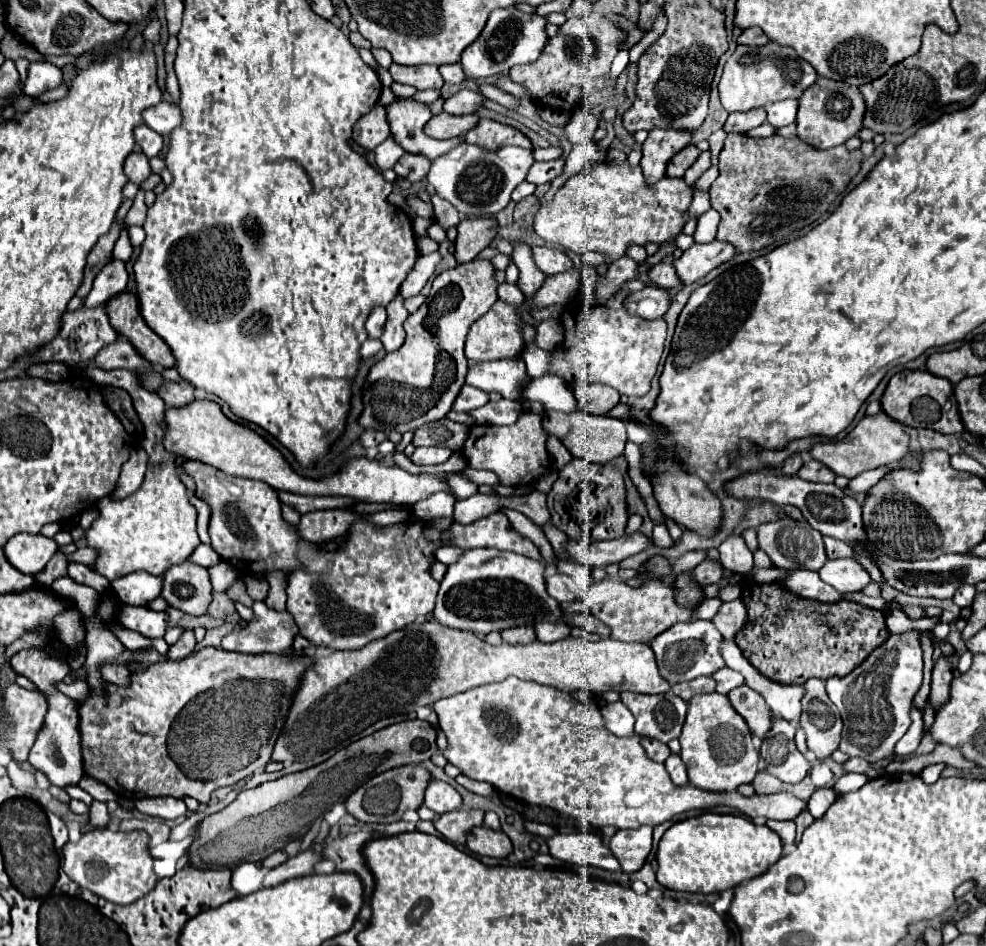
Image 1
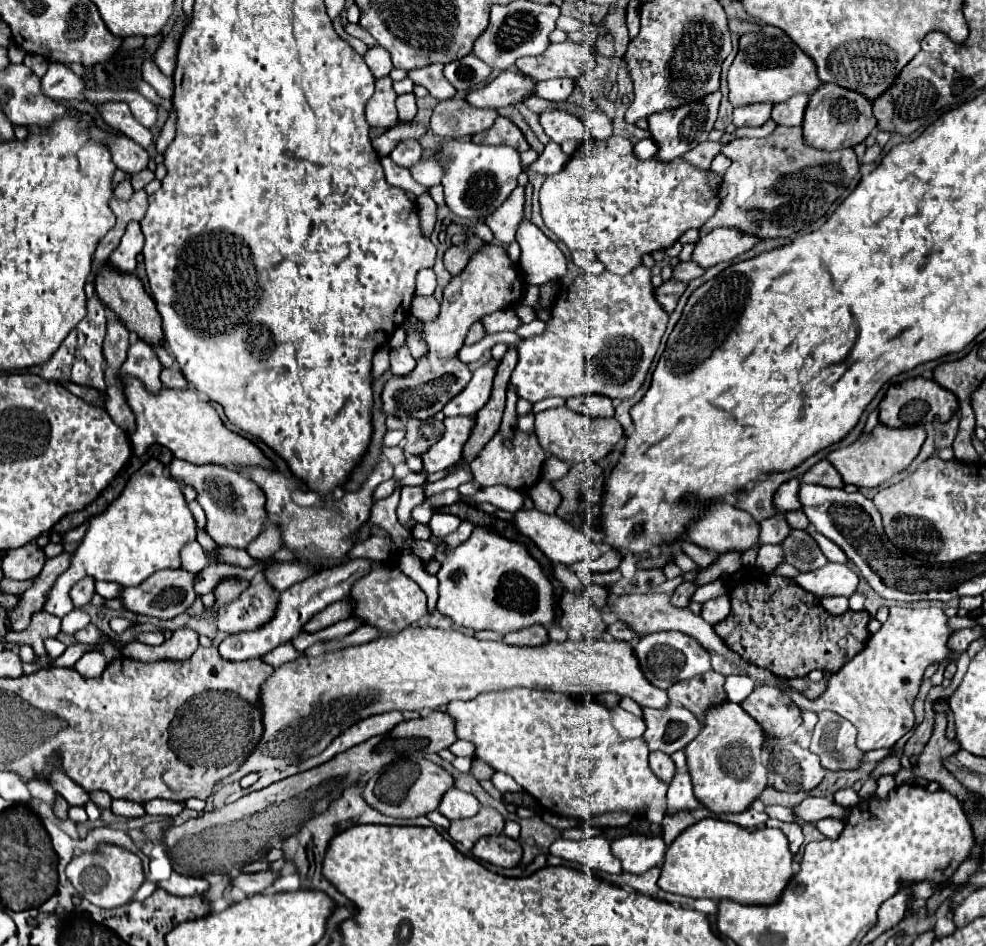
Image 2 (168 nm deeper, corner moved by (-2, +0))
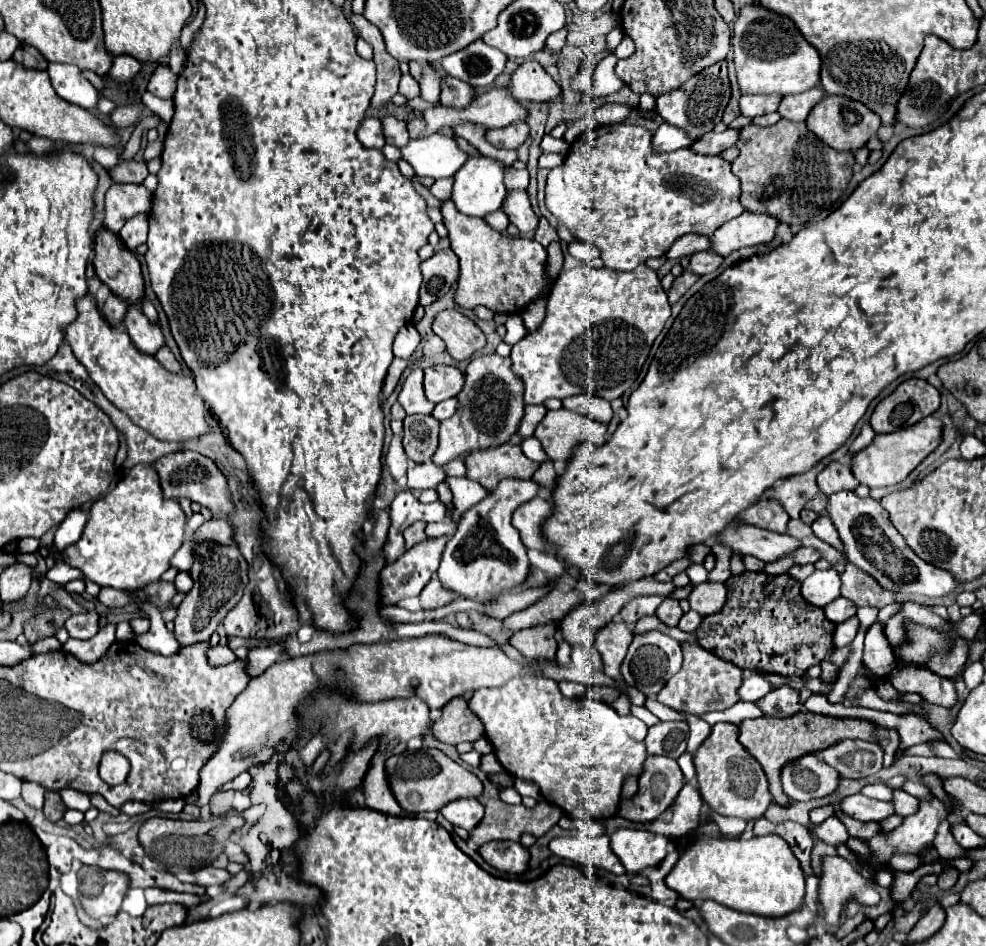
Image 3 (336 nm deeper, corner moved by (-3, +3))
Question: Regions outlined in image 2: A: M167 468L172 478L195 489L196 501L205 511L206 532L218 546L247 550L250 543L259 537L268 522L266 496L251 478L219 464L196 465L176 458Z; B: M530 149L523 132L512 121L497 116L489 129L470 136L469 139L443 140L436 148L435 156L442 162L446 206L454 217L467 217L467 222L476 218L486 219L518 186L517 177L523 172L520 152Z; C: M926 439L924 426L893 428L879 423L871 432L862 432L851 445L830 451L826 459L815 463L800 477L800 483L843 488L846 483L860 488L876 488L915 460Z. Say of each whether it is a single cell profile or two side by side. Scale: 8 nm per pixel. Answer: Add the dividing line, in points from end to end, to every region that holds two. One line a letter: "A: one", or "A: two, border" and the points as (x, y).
A: one
B: two, border (469, 138), (476, 144), (505, 144), (519, 152)
C: two, border (826, 458), (838, 472), (844, 483)

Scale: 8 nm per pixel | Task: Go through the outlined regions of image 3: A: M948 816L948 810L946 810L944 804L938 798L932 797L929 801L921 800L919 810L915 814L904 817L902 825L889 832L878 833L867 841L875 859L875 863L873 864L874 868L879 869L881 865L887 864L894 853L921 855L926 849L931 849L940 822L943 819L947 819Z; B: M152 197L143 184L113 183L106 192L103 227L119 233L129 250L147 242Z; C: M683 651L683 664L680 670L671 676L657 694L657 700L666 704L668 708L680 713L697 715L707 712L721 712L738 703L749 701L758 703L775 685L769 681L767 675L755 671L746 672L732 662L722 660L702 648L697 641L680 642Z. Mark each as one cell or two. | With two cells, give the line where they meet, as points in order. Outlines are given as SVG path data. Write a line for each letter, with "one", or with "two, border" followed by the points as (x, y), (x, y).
A: one
B: two, border (148, 213), (135, 213), (119, 229), (119, 232)
C: two, border (746, 672), (738, 686), (740, 700)

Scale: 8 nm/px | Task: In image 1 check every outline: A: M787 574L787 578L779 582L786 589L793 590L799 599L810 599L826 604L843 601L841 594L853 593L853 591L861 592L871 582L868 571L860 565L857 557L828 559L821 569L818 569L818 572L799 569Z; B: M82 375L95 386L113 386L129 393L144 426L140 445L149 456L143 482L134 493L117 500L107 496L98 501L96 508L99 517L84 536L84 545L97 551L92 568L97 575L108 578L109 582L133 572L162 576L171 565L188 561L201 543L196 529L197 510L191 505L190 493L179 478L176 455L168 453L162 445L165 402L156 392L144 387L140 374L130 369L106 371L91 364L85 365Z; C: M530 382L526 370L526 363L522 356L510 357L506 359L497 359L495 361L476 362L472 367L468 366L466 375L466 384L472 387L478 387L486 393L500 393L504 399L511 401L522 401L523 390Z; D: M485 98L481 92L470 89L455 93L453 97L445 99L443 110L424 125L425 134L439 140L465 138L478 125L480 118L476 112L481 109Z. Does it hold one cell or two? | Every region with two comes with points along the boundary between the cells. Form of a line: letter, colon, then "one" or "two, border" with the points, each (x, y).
A: two, border (818, 572), (817, 575), (826, 584), (833, 586), (842, 593)
B: one
C: one
D: two, border (443, 110), (454, 114), (475, 113)

